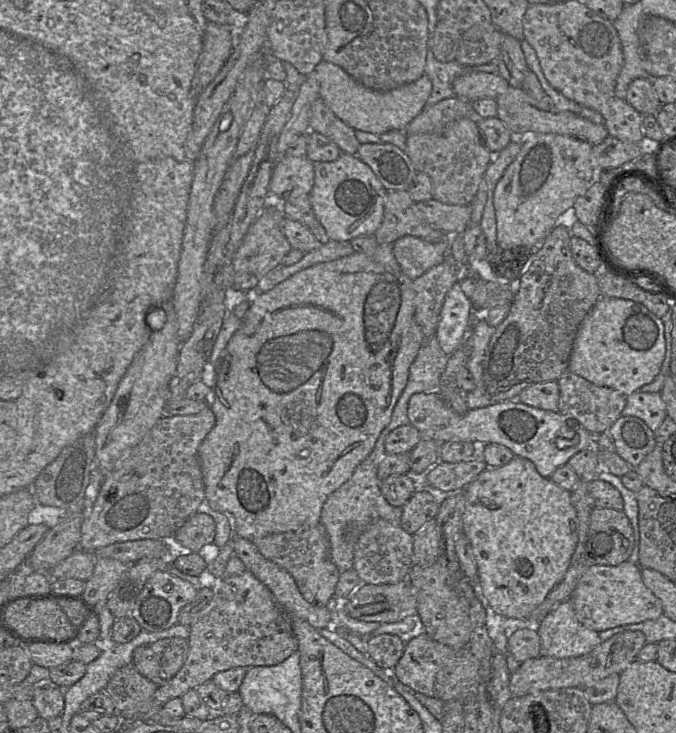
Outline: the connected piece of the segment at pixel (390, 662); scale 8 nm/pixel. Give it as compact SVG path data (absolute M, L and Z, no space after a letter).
M379 634L367 640L369 657L381 668L393 670L405 650L405 644L398 635Z

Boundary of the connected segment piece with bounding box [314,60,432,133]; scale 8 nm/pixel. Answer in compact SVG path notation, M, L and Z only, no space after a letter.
M326 60L315 67L314 75L319 84L320 98L327 107L353 129L370 133L404 131L410 121L423 110L432 92L431 80L425 73L418 80L390 91L367 88L341 67Z

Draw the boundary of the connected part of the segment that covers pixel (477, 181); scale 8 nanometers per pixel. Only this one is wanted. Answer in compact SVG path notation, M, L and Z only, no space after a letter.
M475 117L458 119L440 134L407 135L405 153L411 159L416 172L423 172L430 177L433 195L431 199L453 205L469 205L472 202L494 157L484 145Z

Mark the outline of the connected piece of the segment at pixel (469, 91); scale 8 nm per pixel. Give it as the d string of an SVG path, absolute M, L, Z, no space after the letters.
M481 71L460 75L453 81L454 95L468 102L485 98L495 100L509 86L499 74Z

